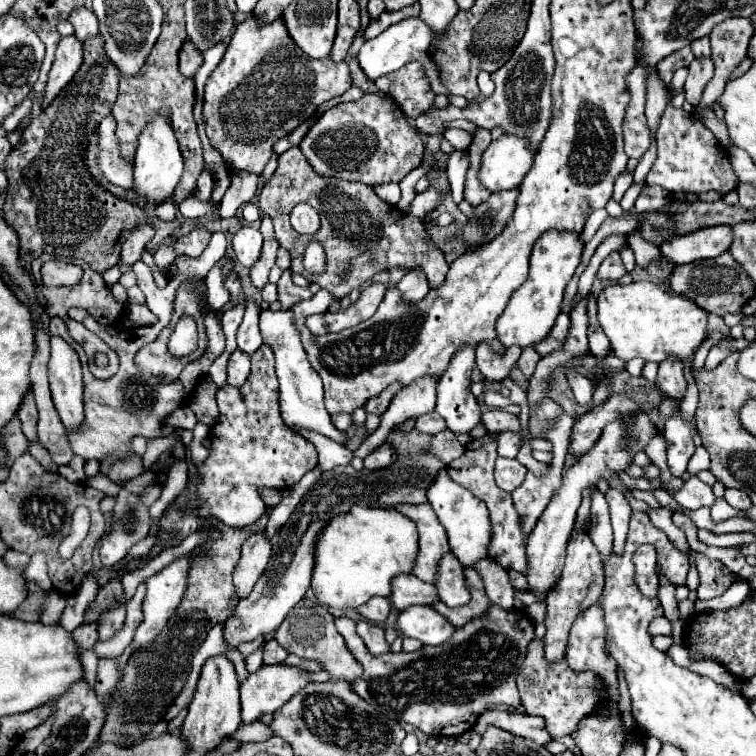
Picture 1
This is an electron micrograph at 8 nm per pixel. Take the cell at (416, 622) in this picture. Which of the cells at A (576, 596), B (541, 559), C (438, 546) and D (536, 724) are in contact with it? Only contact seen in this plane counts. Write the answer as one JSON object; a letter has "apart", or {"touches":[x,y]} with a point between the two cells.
{"A":"apart","B":"apart","C":"apart","D":"apart"}

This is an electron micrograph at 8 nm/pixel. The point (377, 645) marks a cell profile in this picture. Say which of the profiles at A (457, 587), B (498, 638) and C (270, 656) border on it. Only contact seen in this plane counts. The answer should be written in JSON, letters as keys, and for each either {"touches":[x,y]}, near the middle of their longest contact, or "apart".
{"A":"apart","B":{"touches":[365,643]},"C":"apart"}

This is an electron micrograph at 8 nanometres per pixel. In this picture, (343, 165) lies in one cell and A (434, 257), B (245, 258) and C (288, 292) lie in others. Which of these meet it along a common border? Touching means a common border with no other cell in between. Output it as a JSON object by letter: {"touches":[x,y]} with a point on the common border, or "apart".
{"A":{"touches":[330,176]},"B":"apart","C":"apart"}

